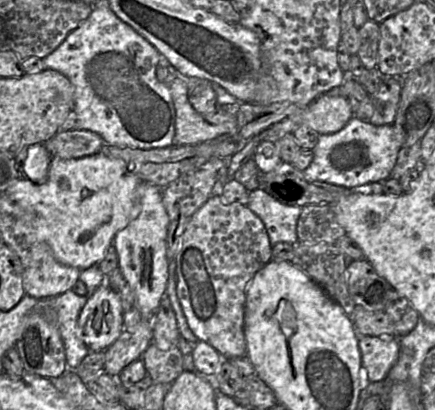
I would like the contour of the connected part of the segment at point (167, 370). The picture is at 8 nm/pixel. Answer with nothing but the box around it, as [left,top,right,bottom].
[142,343,184,385]

